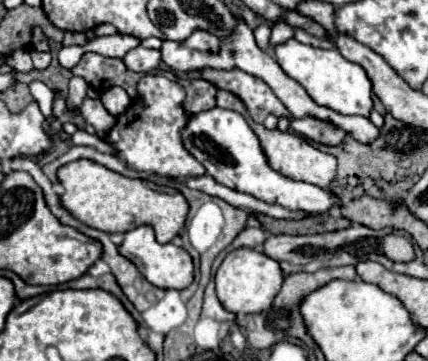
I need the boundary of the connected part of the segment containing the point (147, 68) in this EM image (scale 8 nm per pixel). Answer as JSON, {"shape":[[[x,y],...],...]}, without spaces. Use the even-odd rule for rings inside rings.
{"shape":[[[138,45],[136,49],[132,49],[132,51],[126,53],[124,63],[132,71],[150,73],[150,71],[158,69],[158,65],[160,65],[160,51],[156,51],[156,49],[144,49],[142,45]]]}

